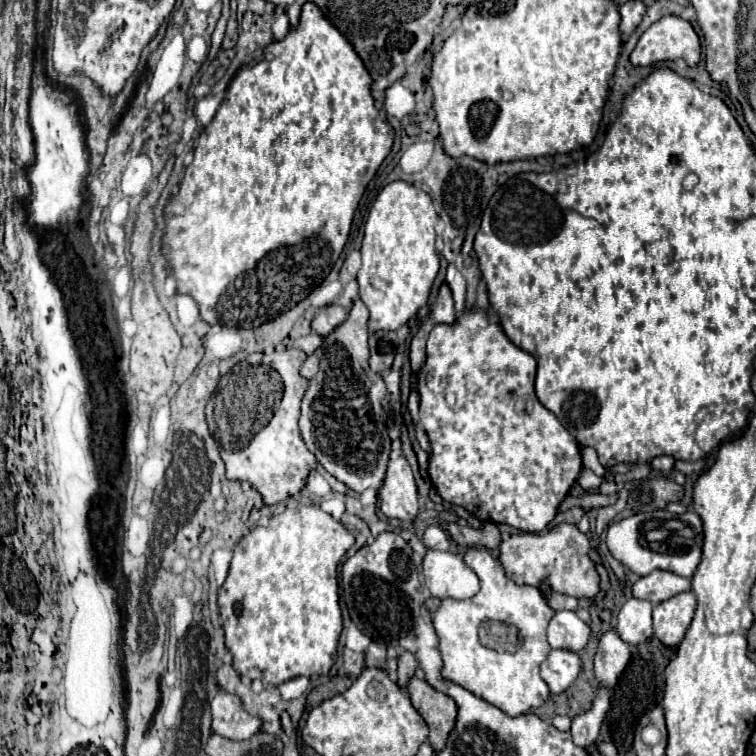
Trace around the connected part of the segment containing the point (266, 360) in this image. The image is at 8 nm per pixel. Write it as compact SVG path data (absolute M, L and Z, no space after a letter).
M298 349L282 351L274 357L254 353L234 365L216 389L214 439L226 465L226 477L248 481L262 495L264 505L274 505L298 495L306 485L308 473L318 465L298 429L300 403L308 389L308 381L300 377L304 359L306 353Z

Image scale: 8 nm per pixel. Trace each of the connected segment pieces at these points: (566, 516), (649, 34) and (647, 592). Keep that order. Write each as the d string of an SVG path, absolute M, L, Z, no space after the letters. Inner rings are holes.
M574 507L574 509L568 509L564 513L558 513L550 525L558 525L558 523L574 523L576 525L582 519L582 515L584 515L584 509Z
M668 15L652 23L630 55L632 65L654 65L658 61L684 59L690 67L700 63L700 39L694 27L682 17Z
M656 569L650 575L640 577L632 585L632 595L638 599L648 599L652 605L658 605L684 591L690 591L690 579L662 569Z

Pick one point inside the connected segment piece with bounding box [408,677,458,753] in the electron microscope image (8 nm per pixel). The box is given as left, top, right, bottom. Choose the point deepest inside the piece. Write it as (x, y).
(439, 711)

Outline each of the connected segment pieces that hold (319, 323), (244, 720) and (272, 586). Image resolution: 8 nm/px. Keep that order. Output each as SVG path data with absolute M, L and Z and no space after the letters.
M332 303L332 305L328 305L328 307L324 307L324 309L320 309L320 311L316 313L316 317L312 319L312 331L316 331L318 335L326 337L326 335L330 335L346 317L348 317L348 311L346 311L344 307L340 307L340 305Z
M226 691L216 693L216 697L210 703L210 713L212 731L232 741L250 739L254 733L260 731L262 725L258 717L252 717L242 709L242 703L236 695L230 695Z
M288 505L282 513L274 515L270 519L270 523L266 527L256 527L252 529L248 535L242 537L242 541L236 545L234 549L234 557L230 563L230 571L228 577L224 581L224 585L218 591L218 607L220 607L220 617L224 621L224 633L226 633L226 647L232 653L234 661L232 667L240 673L246 675L248 679L260 679L264 687L268 685L280 685L286 683L294 677L310 677L310 675L328 675L330 667L334 665L336 659L336 645L338 645L338 637L342 631L342 613L340 613L340 605L338 605L338 579L336 579L336 569L340 559L344 557L344 553L354 545L354 537L348 533L348 529L334 521L328 513L324 513L320 507L316 505Z

